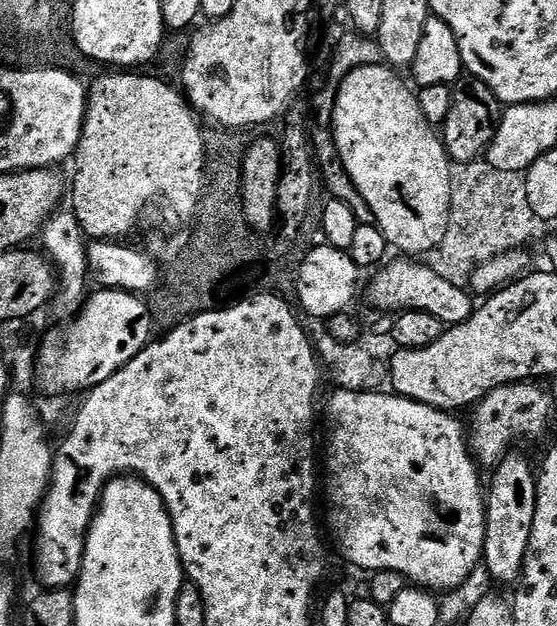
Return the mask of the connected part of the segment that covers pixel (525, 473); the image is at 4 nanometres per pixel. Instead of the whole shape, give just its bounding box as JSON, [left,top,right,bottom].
[482,451,538,586]

